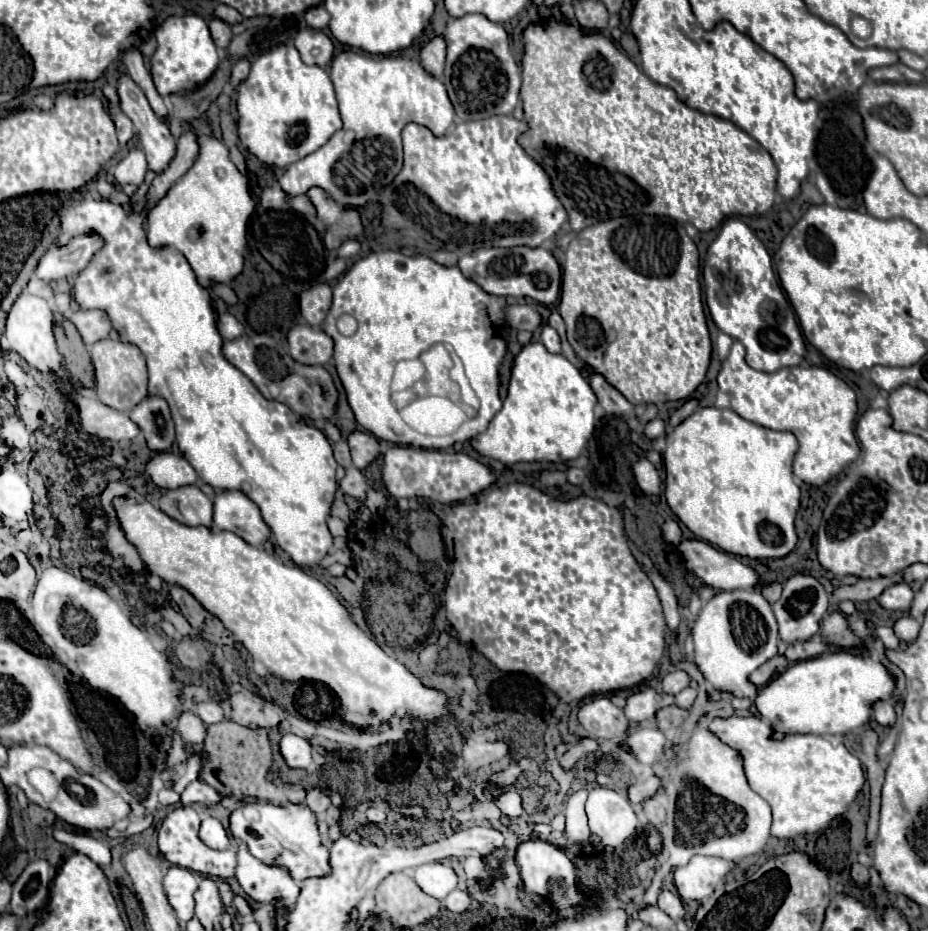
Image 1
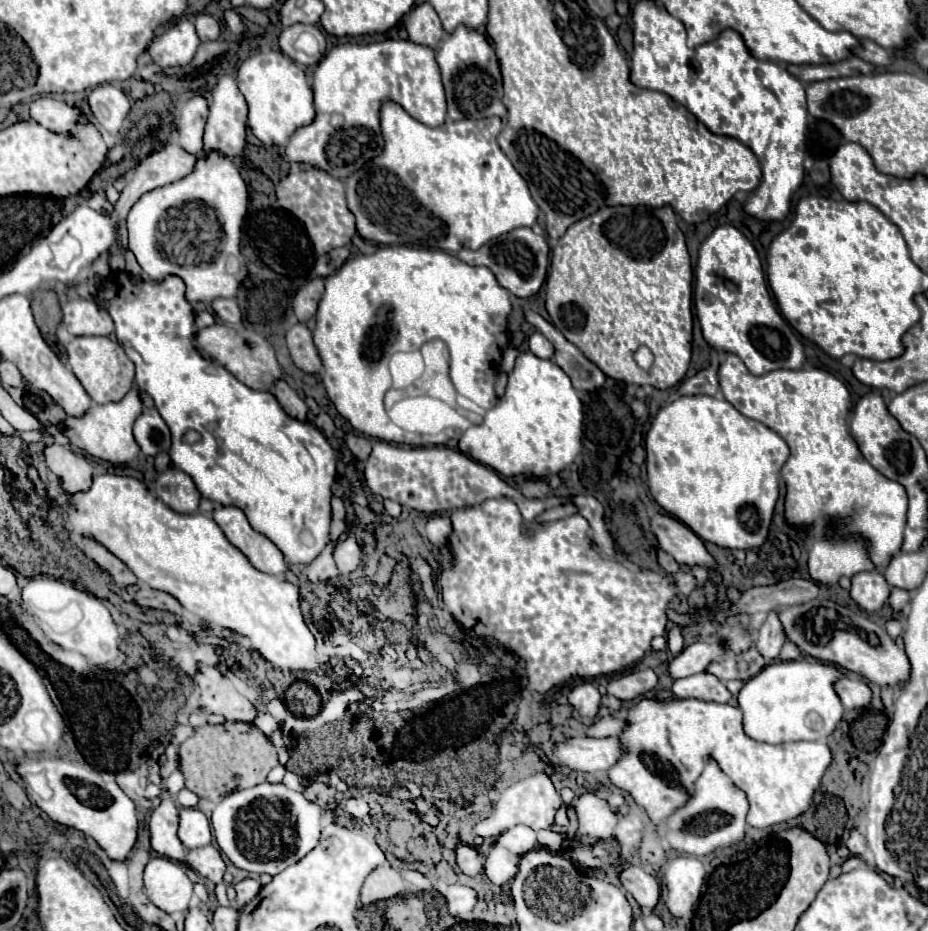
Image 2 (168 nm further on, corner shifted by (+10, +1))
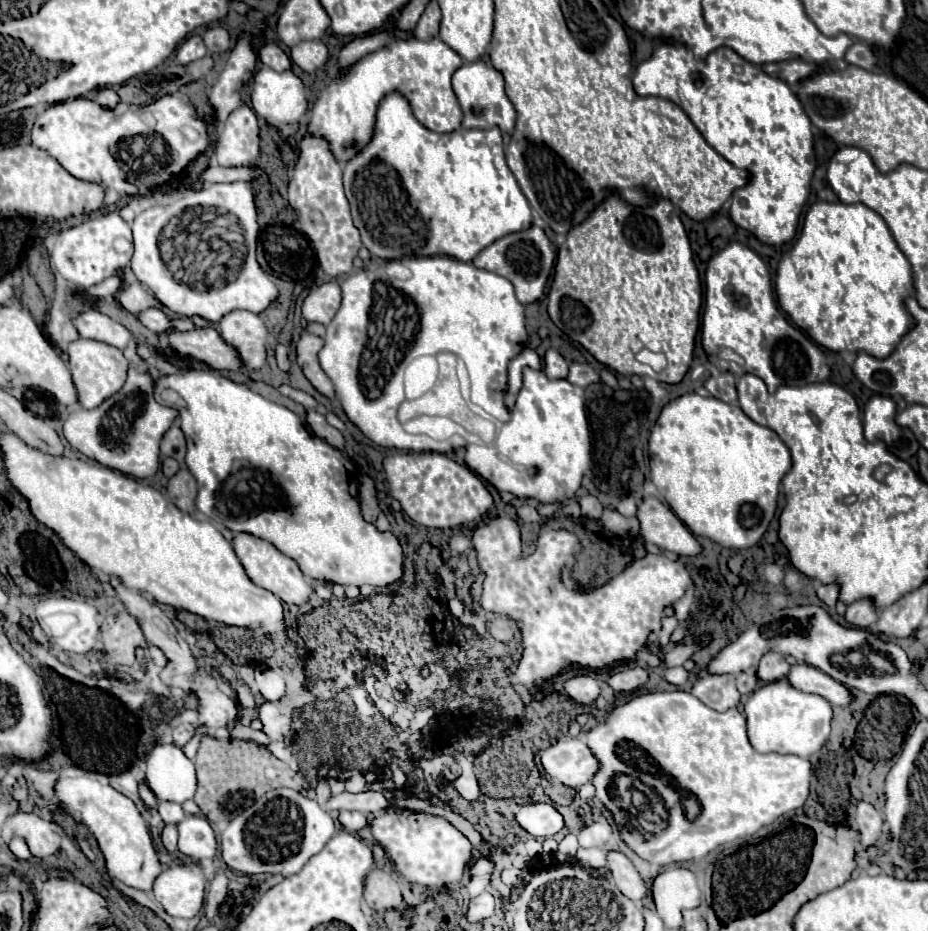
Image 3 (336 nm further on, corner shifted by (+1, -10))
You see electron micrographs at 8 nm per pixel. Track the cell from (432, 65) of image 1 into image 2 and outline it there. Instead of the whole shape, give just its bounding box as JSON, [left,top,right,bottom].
[406,2,444,48]

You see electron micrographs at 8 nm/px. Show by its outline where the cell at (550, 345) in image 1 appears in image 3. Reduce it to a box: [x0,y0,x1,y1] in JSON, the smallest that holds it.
[543,349,567,379]

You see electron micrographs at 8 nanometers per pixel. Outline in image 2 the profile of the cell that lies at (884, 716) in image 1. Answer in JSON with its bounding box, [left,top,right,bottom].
[836,674,872,710]

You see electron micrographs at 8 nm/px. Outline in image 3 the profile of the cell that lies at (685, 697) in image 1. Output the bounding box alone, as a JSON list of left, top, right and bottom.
[691,675,737,711]

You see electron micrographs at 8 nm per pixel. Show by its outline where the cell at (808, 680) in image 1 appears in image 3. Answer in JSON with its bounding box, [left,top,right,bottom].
[745,679,833,757]

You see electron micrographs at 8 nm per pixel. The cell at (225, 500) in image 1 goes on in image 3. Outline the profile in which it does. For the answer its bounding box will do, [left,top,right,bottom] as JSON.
[233,533,311,605]

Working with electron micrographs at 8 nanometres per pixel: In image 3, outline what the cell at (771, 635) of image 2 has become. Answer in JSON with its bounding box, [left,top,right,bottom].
[757,651,791,683]

